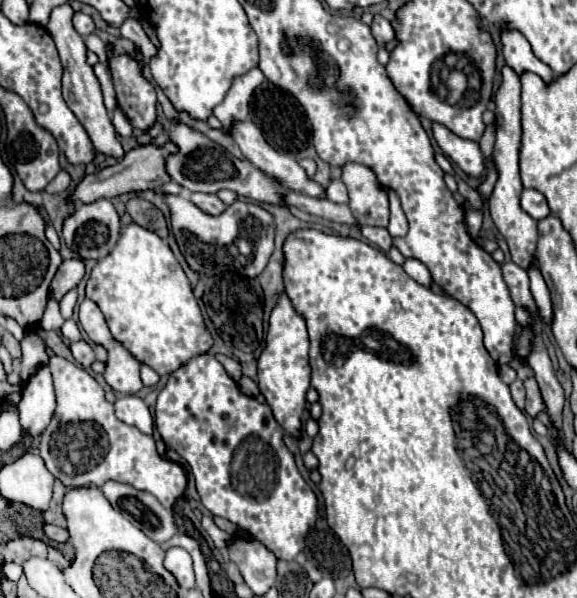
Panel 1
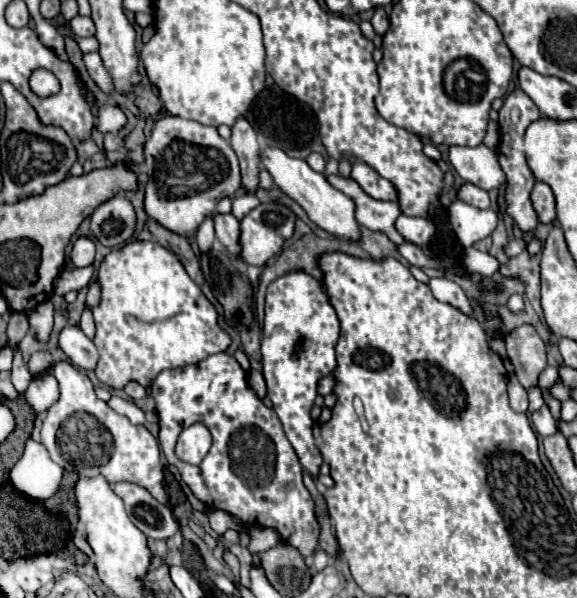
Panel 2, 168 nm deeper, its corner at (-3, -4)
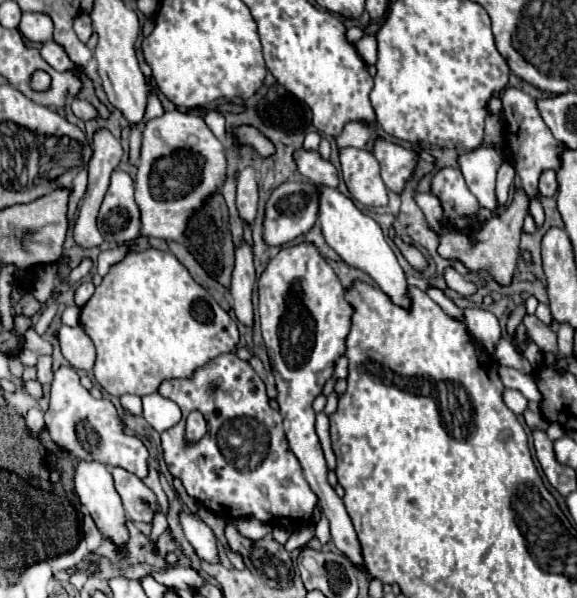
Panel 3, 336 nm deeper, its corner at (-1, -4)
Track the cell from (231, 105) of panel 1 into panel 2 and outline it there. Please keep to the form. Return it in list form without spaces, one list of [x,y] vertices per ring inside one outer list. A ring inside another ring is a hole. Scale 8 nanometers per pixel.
[[[244,117],[236,121],[232,127],[232,149],[236,151],[240,159],[242,169],[242,187],[246,193],[256,193],[260,189],[258,185],[258,171],[260,171],[260,145],[258,145],[258,133]]]

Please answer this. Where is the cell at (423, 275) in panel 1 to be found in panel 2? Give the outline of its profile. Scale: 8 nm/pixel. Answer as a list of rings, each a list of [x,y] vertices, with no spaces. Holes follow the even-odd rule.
[[[448,277],[430,279],[428,287],[432,289],[432,293],[434,293],[434,297],[436,297],[438,301],[448,303],[448,305],[460,309],[462,313],[468,313],[468,317],[476,317],[476,311],[474,311],[470,299],[466,297],[466,293],[464,293],[454,281],[450,281]]]

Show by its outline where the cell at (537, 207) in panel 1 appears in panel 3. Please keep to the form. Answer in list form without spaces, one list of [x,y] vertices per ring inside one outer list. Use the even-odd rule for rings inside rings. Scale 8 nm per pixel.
[[[552,169],[544,171],[542,177],[540,177],[540,187],[538,187],[540,195],[542,197],[554,197],[556,189],[558,189],[558,185],[556,185],[556,173]]]

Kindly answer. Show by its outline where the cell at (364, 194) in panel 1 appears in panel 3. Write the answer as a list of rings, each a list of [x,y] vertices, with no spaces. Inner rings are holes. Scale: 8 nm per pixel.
[[[300,149],[296,153],[296,165],[302,177],[314,183],[322,183],[326,187],[338,187],[338,171],[330,161],[318,157],[318,151]]]

